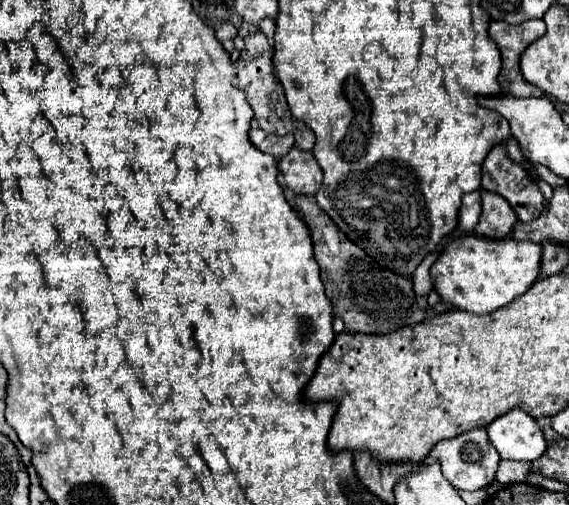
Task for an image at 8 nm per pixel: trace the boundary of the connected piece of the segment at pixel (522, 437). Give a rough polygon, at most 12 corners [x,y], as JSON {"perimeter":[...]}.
{"perimeter":[[521,409],[489,423],[501,459],[535,461],[547,449]]}

